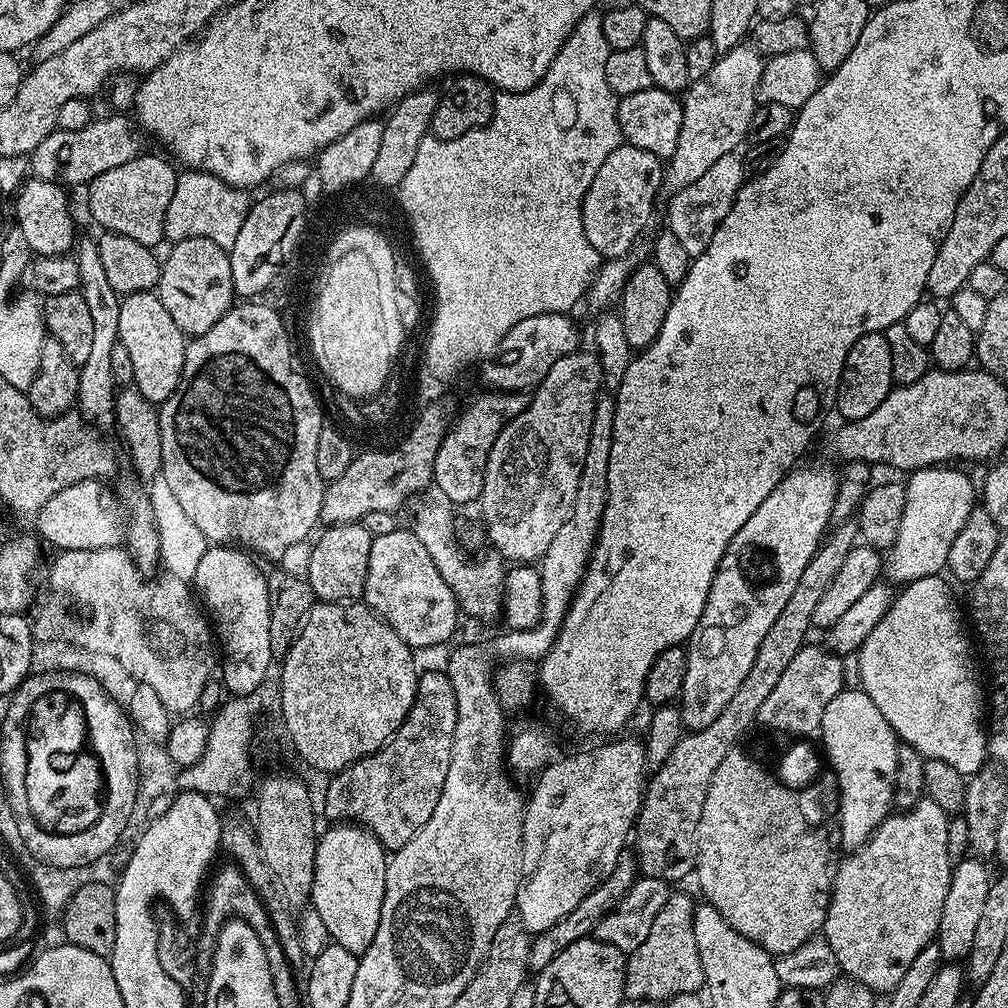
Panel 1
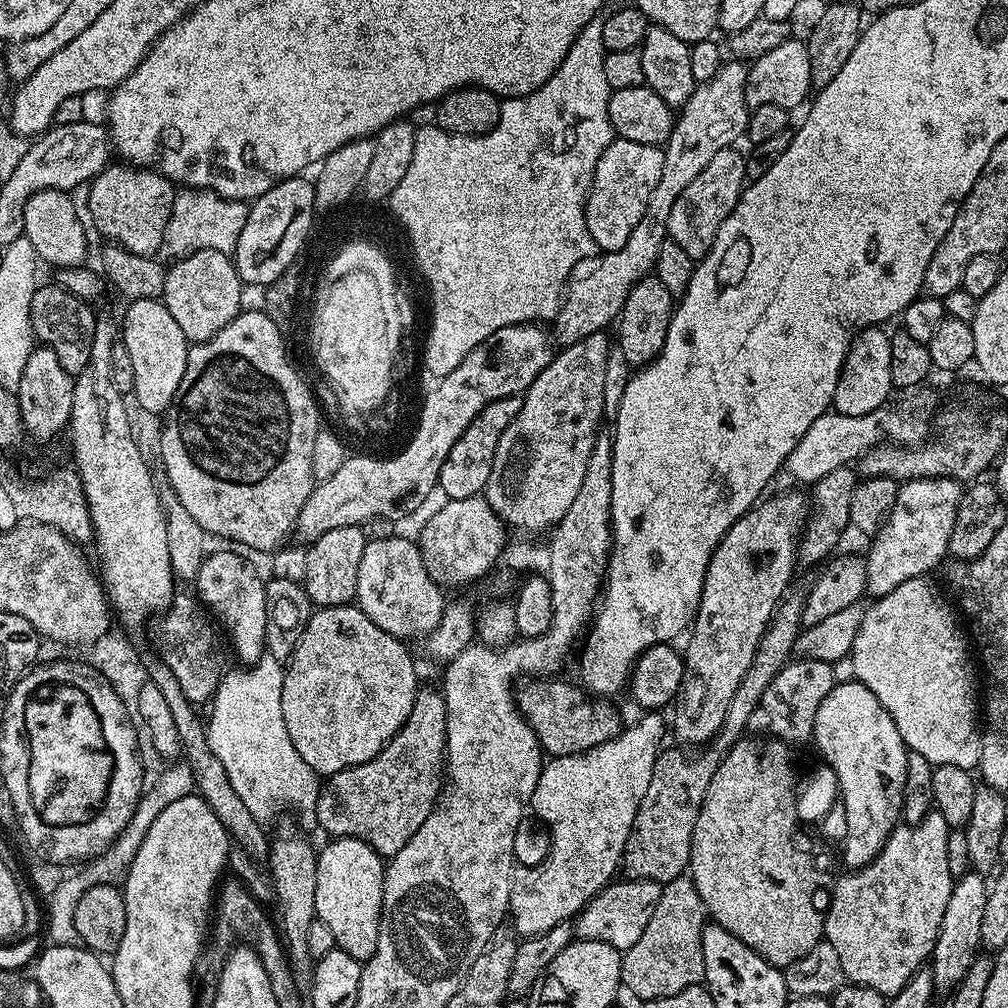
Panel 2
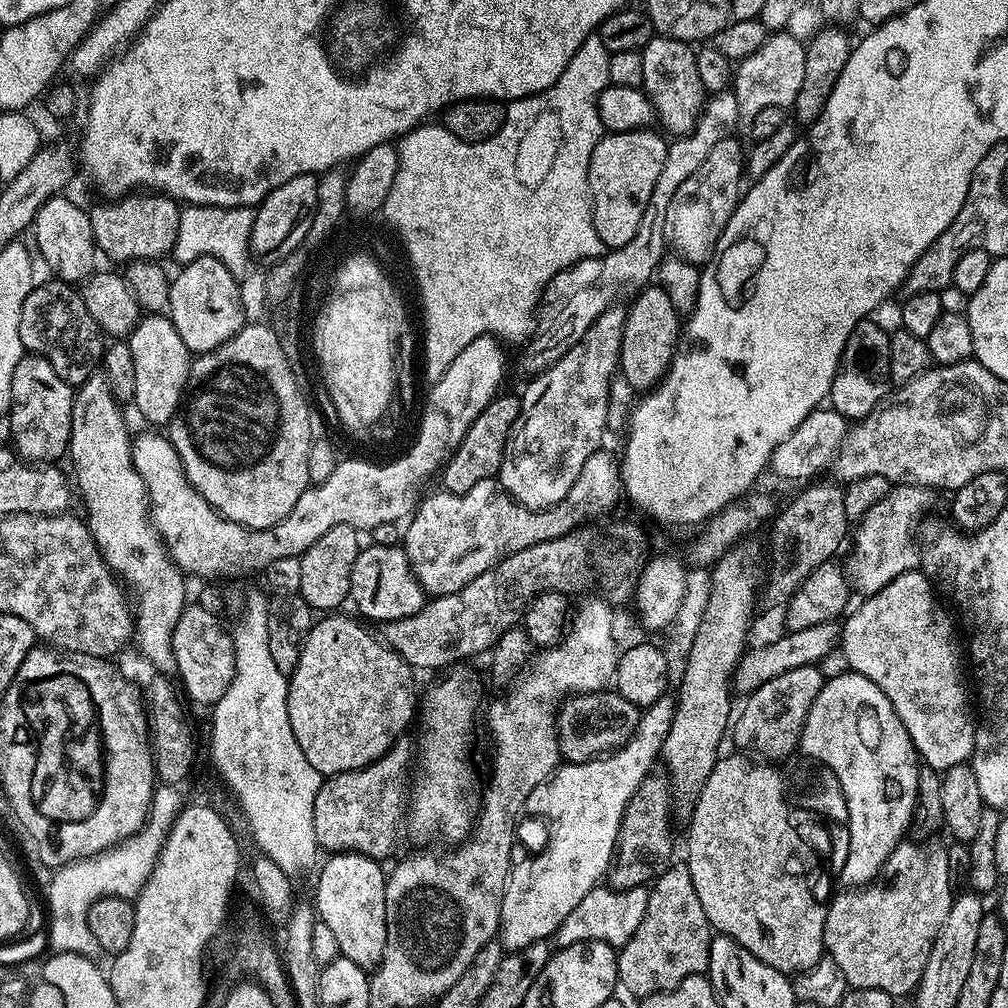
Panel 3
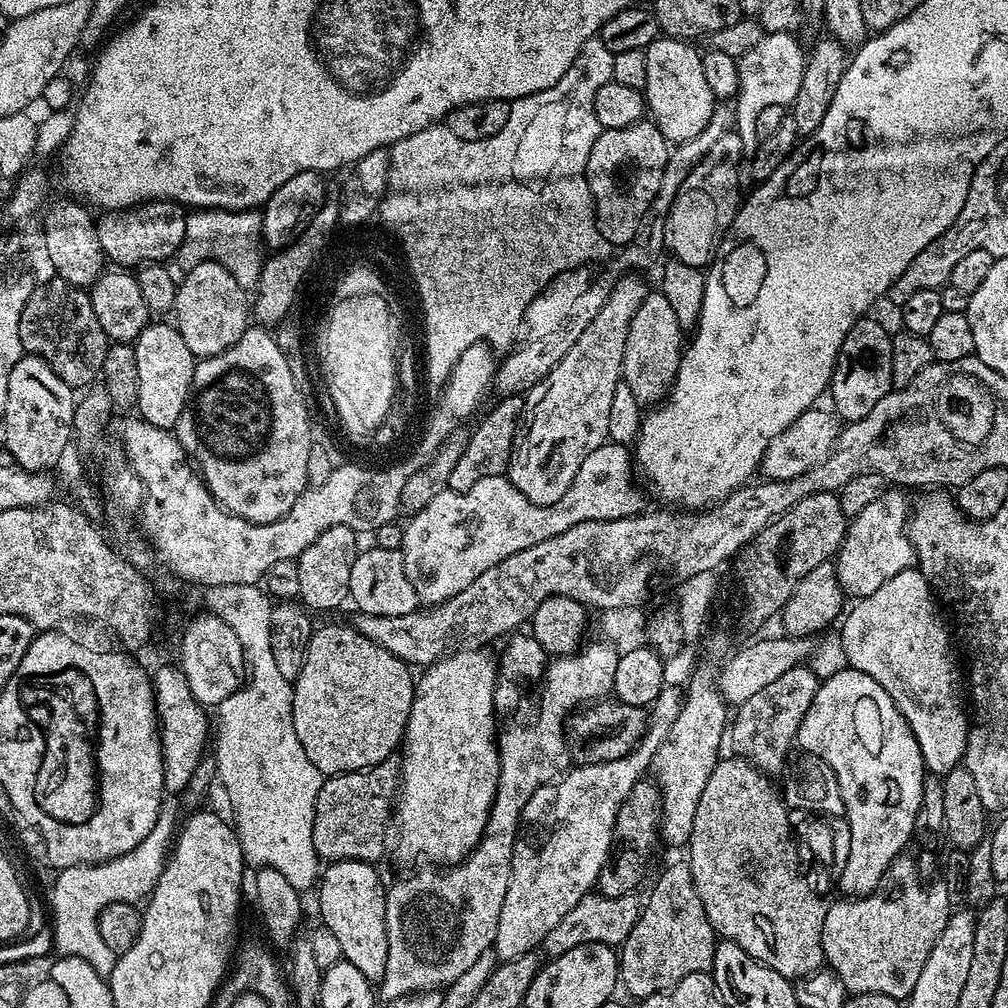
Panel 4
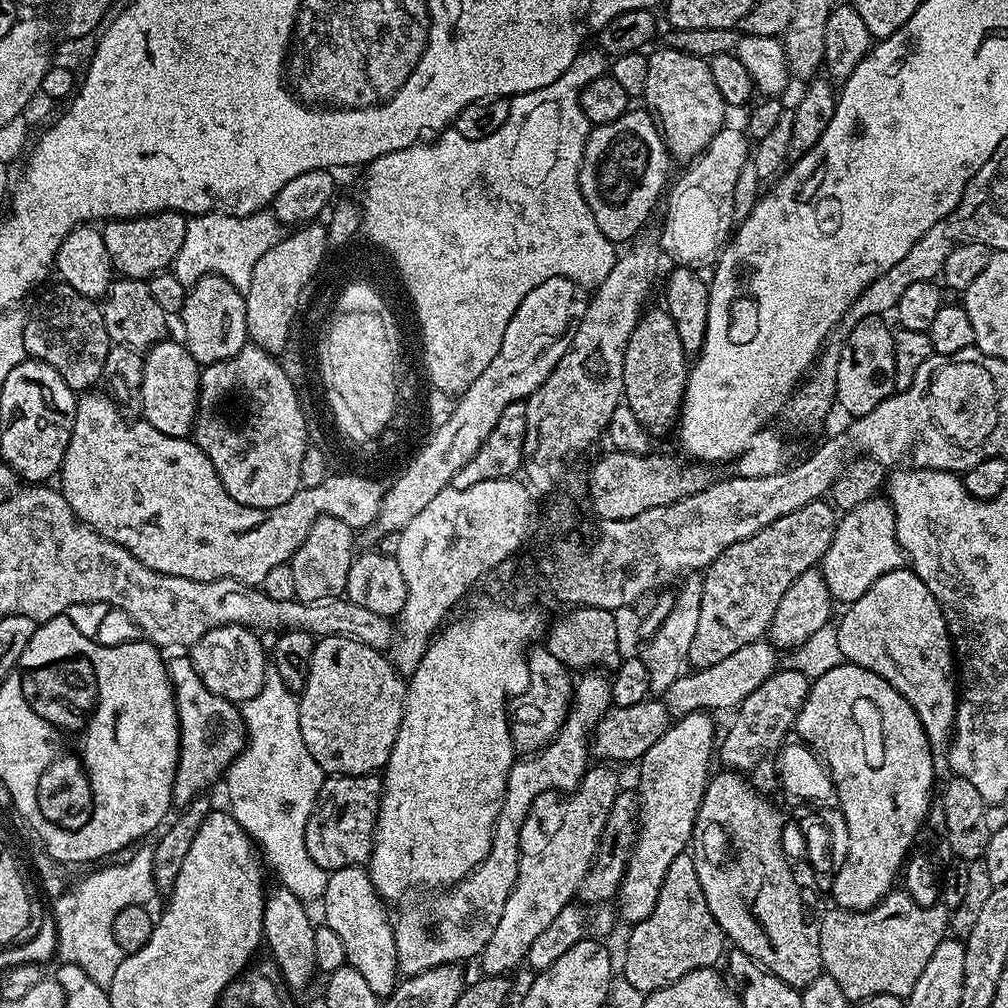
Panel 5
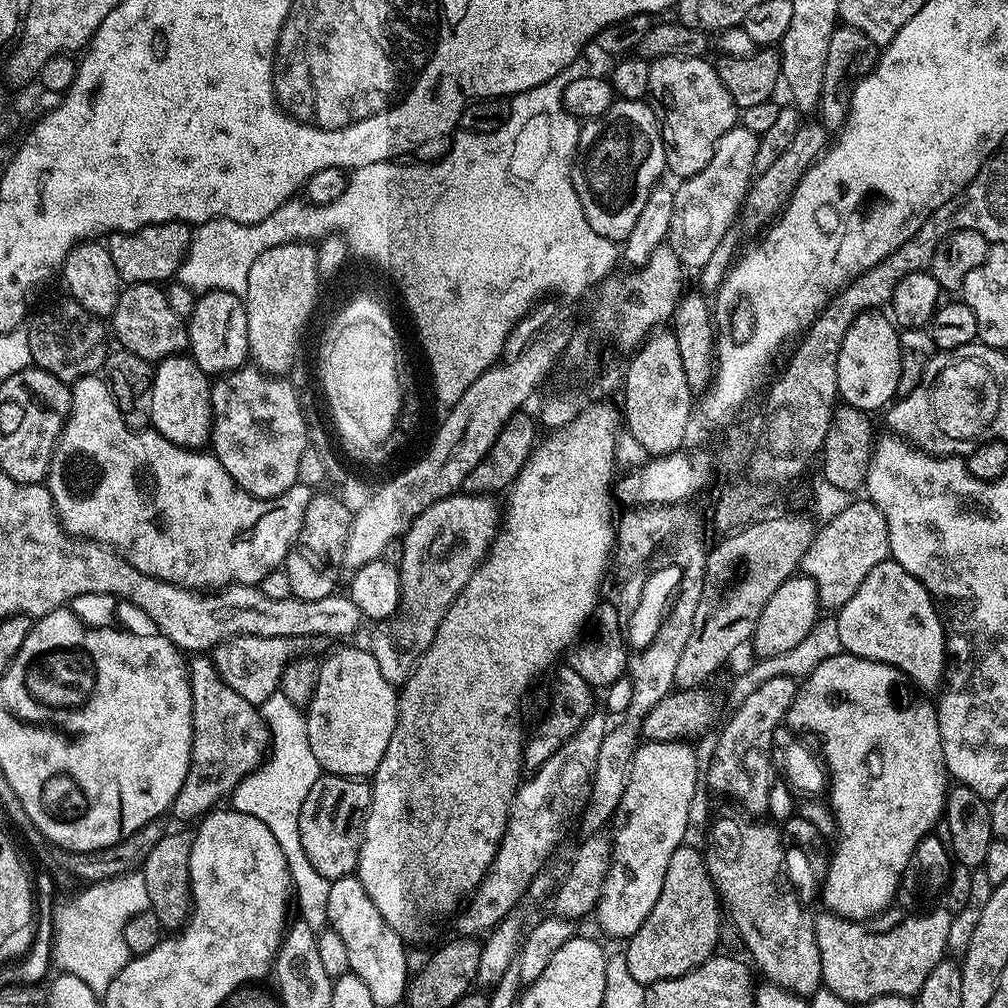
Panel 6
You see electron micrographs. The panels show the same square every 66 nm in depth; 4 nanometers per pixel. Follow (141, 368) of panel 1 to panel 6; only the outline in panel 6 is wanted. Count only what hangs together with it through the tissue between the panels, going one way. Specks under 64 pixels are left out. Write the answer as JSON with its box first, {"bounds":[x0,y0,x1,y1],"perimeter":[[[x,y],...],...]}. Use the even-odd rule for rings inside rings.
{"bounds":[150,355,212,450],"perimeter":[[[191,355],[167,356],[152,373],[152,414],[150,424],[172,444],[200,450],[212,435],[212,384],[209,373],[202,371]]]}

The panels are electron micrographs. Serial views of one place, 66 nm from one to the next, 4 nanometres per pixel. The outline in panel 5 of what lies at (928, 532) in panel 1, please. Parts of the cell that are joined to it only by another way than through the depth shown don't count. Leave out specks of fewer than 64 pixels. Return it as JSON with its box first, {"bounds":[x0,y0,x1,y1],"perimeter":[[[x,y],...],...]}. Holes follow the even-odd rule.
{"bounds":[818,498,906,606],"perimeter":[[[873,498],[862,502],[862,506],[847,509],[837,519],[833,530],[833,540],[819,560],[818,567],[826,578],[833,601],[847,606],[853,604],[882,574],[903,569],[906,564],[904,549],[896,537],[894,510],[887,499]]]}

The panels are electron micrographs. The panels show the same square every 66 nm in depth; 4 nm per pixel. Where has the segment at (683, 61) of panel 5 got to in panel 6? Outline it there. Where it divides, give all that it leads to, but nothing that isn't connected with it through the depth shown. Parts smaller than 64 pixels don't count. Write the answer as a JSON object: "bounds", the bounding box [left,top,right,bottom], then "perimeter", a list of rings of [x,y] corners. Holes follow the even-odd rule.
{"bounds":[648,56,738,178],"perimeter":[[[703,56],[658,58],[650,63],[648,90],[651,99],[668,111],[662,116],[660,125],[667,171],[673,172],[676,178],[687,178],[698,174],[698,170],[706,170],[706,162],[714,158],[714,146],[718,146],[718,138],[738,124],[736,103],[734,98],[730,98],[730,90],[722,86],[715,63]]]}

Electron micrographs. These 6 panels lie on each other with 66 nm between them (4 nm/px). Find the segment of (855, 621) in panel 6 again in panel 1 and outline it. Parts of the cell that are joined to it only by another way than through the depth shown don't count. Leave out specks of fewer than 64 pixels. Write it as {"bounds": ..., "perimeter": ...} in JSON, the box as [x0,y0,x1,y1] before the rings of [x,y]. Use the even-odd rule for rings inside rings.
{"bounds":[860,574,989,778],"perimeter":[[[940,574],[918,578],[903,585],[895,593],[892,605],[886,610],[882,622],[878,622],[874,630],[870,630],[870,638],[866,638],[866,642],[862,642],[860,647],[860,688],[872,699],[874,706],[882,710],[882,718],[890,722],[903,743],[909,744],[929,760],[950,762],[954,770],[967,778],[985,767],[989,759],[988,734],[985,731],[986,688],[984,692],[980,685],[980,672],[976,669],[976,656],[972,653],[973,637],[966,627],[961,601],[960,604],[956,601],[951,588],[953,585],[947,579],[944,581],[944,578]]]}

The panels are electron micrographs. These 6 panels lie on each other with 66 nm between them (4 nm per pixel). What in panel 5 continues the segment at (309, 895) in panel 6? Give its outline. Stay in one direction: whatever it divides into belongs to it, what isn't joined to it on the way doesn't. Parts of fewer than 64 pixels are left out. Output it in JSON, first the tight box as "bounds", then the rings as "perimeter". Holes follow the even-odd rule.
{"bounds":[226,673,329,904],"perimeter":[[[273,673],[254,698],[243,701],[242,715],[246,743],[226,773],[227,807],[257,845],[268,844],[272,840],[272,868],[280,878],[281,887],[305,904],[319,901],[326,890],[329,873],[310,856],[305,832],[326,773],[315,762],[303,741],[299,699],[286,687],[282,678]]]}

